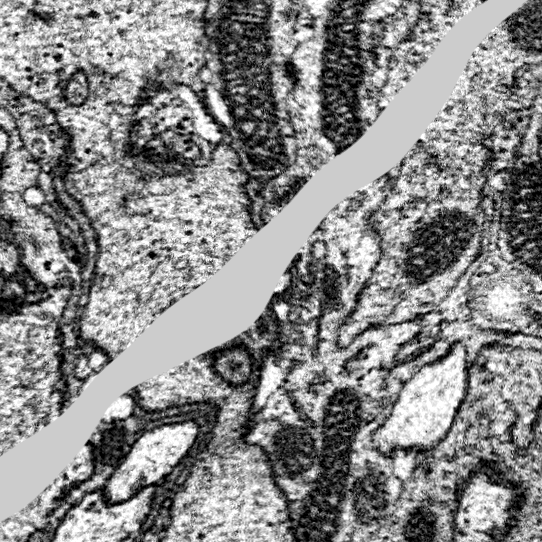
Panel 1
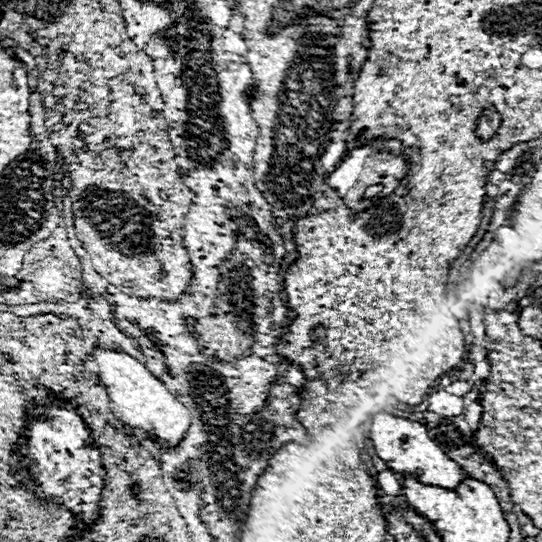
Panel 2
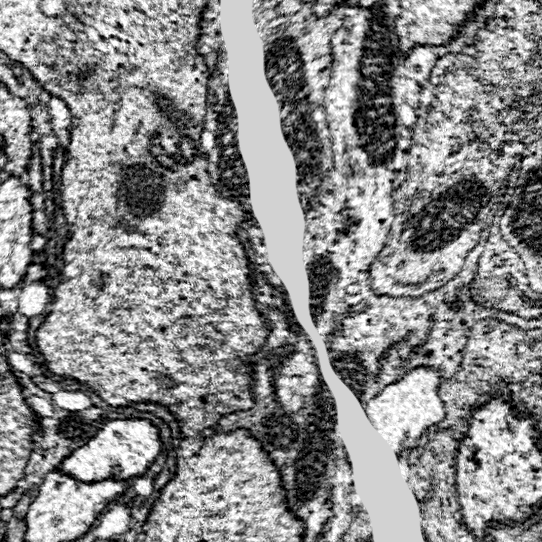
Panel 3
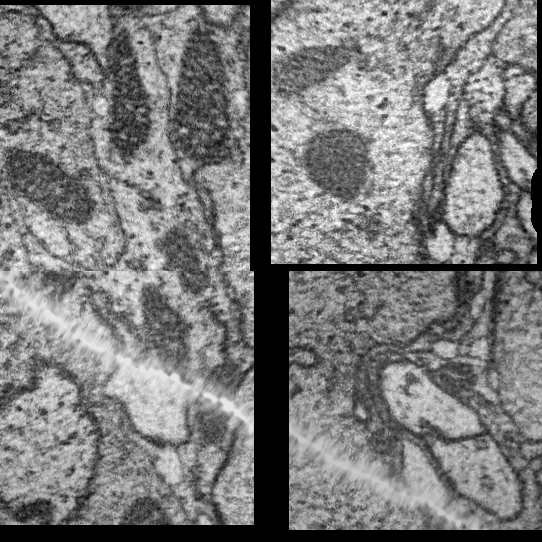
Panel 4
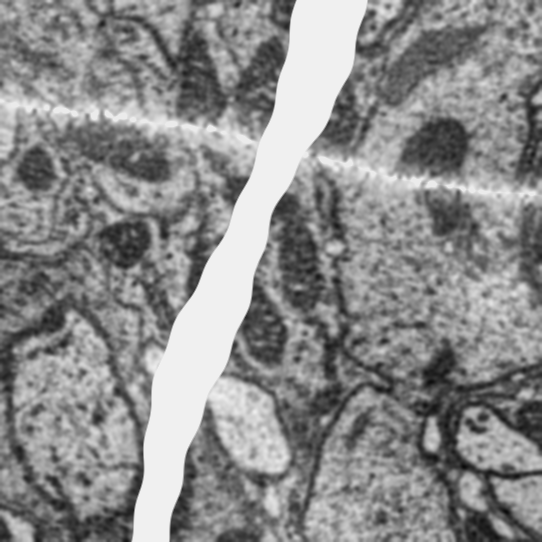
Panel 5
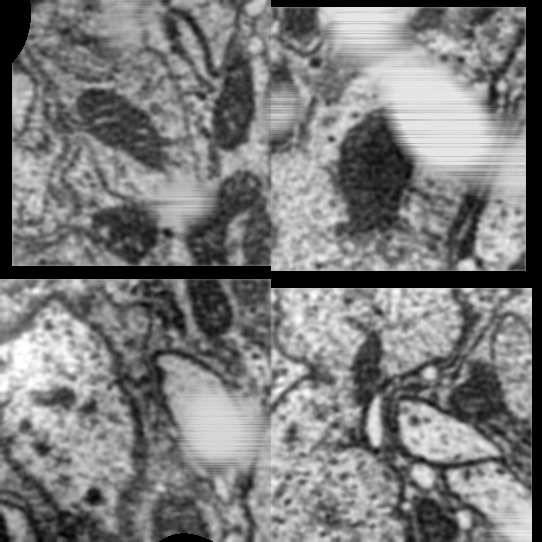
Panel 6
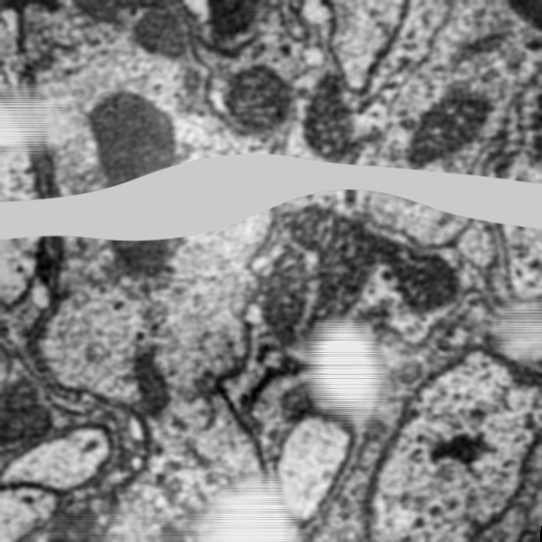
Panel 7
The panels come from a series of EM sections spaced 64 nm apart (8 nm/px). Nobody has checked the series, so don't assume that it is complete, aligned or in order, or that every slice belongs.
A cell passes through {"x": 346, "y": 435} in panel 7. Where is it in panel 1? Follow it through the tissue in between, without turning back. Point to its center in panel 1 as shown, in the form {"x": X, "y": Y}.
{"x": 420, "y": 413}

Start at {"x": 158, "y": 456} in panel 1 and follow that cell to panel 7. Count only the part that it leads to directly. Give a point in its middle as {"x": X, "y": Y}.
{"x": 62, "y": 463}

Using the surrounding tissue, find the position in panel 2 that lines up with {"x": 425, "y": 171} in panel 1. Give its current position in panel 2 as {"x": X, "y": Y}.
{"x": 146, "y": 149}

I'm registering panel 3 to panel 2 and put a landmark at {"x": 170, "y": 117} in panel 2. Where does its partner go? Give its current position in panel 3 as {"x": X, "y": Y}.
{"x": 409, "y": 107}

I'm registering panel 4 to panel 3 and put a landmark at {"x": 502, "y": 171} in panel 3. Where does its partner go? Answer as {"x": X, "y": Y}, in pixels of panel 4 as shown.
{"x": 3, "y": 156}

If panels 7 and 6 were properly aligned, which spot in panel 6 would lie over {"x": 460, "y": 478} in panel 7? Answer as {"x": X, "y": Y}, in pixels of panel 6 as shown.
{"x": 57, "y": 429}

